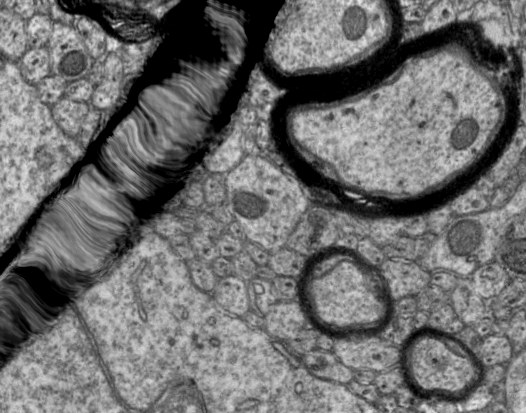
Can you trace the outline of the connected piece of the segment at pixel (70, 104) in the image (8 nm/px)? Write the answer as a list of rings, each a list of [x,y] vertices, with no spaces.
[[[63,96],[50,109],[54,121],[66,134],[79,136],[81,124],[89,112],[90,104]]]

